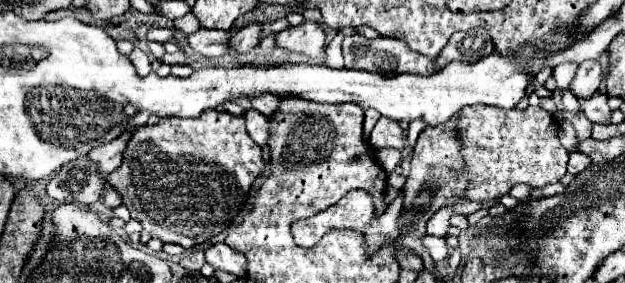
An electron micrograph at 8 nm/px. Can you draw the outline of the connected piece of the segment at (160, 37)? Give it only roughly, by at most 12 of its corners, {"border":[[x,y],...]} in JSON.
{"border":[[177,27],[151,29],[149,41],[169,41],[177,35]]}

